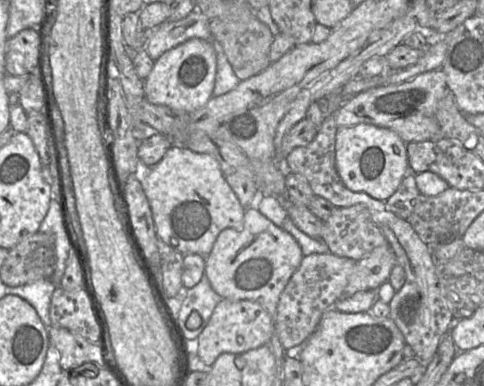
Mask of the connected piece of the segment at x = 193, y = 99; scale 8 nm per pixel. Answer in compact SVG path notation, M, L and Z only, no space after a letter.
M189 39L154 61L151 72L143 80L144 96L152 104L190 113L203 107L212 97L216 71L217 54L214 41Z

